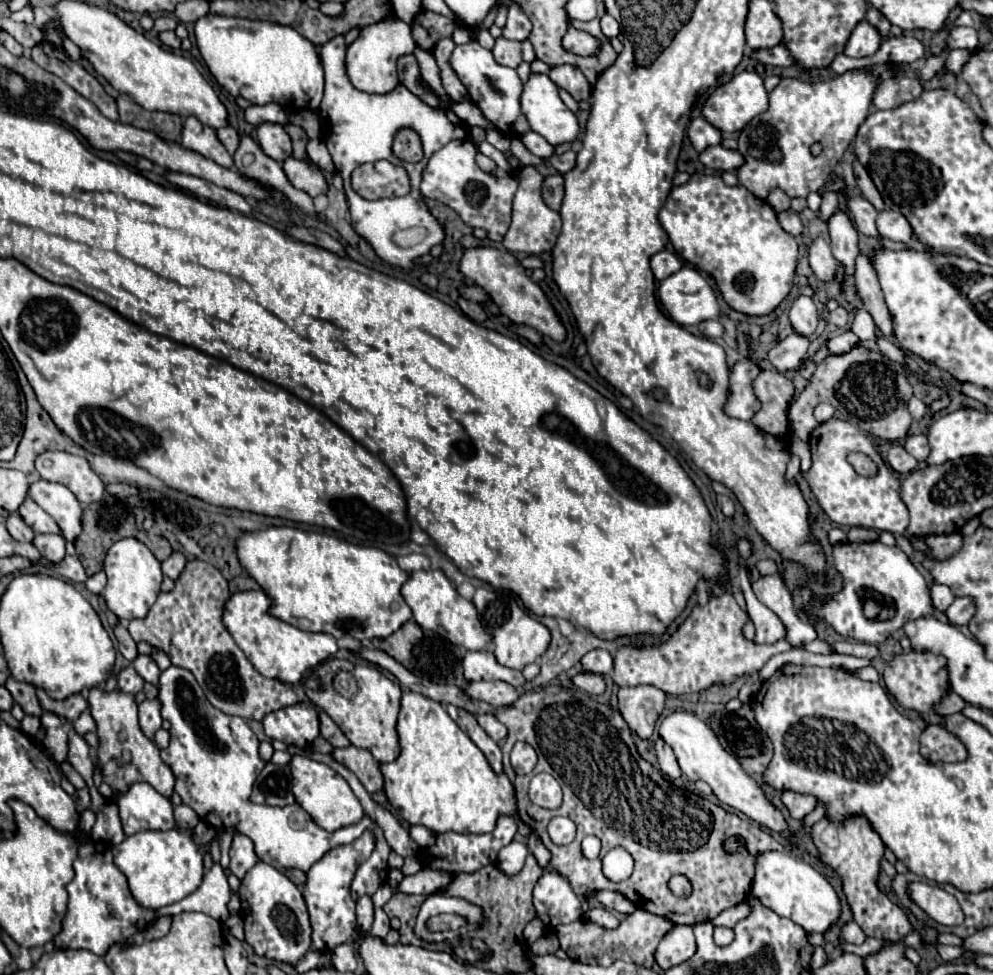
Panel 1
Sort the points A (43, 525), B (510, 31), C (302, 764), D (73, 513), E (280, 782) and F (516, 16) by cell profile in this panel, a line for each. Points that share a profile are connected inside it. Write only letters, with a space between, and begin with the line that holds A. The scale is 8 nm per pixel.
A
B F
C
D
E

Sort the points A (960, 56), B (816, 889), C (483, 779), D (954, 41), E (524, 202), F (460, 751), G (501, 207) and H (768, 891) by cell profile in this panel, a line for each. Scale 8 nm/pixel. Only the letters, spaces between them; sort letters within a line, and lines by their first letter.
A
B H
C F
D
E
G

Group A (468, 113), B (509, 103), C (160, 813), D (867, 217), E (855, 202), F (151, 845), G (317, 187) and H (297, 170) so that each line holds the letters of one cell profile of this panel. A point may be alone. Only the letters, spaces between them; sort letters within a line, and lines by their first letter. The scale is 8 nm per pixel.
A
B
C
D E
F
G H

